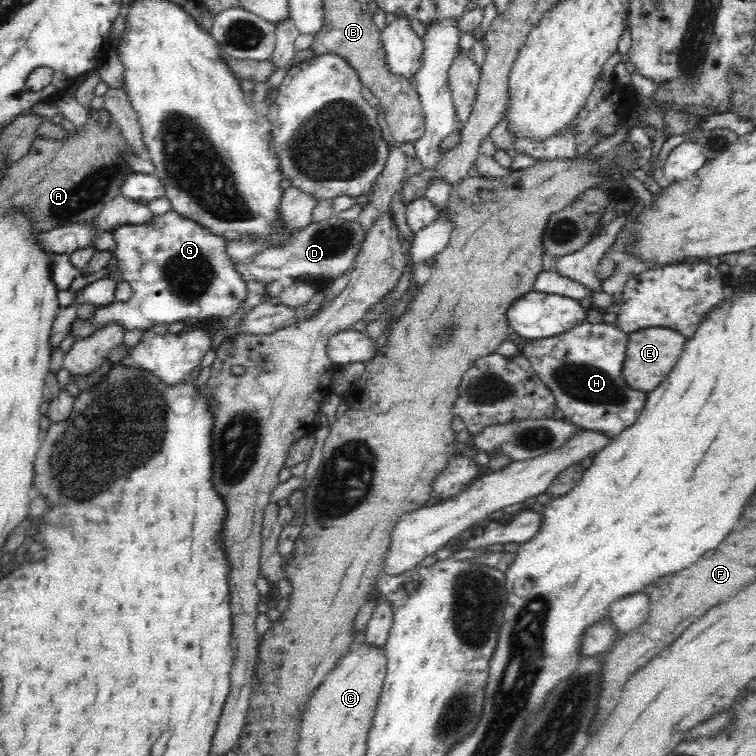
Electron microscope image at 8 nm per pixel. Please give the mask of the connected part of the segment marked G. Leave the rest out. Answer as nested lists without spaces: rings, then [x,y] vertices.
[[[170,210],[160,216],[155,215],[148,224],[126,225],[112,233],[115,241],[115,249],[112,251],[113,258],[116,259],[115,269],[130,286],[131,297],[120,304],[96,307],[90,320],[76,318],[69,331],[74,340],[92,336],[110,323],[118,323],[124,327],[124,334],[140,330],[144,337],[153,334],[152,329],[159,324],[168,326],[175,322],[189,322],[194,328],[196,326],[216,327],[222,319],[229,319],[235,315],[248,299],[247,284],[232,267],[233,259],[227,253],[226,239],[210,233],[190,219],[185,219],[176,211]]]

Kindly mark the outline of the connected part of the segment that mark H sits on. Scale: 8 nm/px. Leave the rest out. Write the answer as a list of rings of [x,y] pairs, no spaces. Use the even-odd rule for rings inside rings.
[[[592,319],[580,321],[556,336],[532,340],[519,353],[530,361],[533,372],[551,391],[564,421],[574,424],[578,429],[592,429],[614,438],[636,422],[647,400],[647,394],[628,387],[621,376],[626,344],[627,333],[620,331],[612,321],[608,319],[606,322],[596,323]]]

